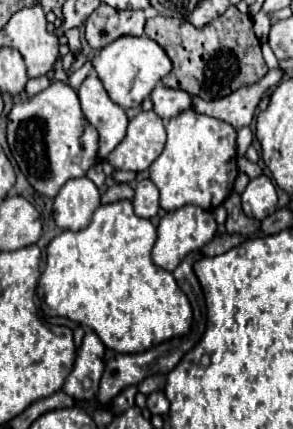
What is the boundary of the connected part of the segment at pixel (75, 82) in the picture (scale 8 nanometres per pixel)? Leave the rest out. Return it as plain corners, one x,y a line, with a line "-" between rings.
87,62
83,68
79,68
79,70
75,70
71,76
69,76
69,80
67,80
67,84
71,86
74,90
78,90
81,86
81,82
91,74
91,70
93,70
93,66

